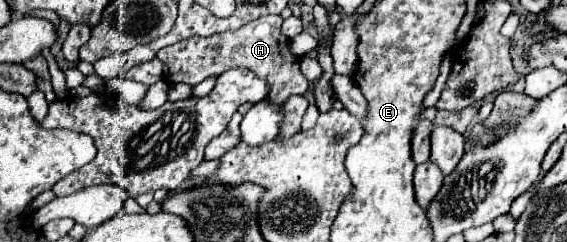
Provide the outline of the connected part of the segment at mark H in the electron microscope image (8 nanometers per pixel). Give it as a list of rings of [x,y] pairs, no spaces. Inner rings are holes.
[[[262,16],[254,22],[248,22],[236,32],[224,32],[214,36],[192,36],[180,40],[172,46],[158,50],[158,60],[164,64],[164,80],[170,84],[184,82],[196,86],[210,76],[220,76],[230,68],[244,66],[268,84],[268,102],[286,102],[294,94],[304,94],[308,90],[308,80],[300,70],[300,60],[290,52],[290,40],[280,34],[282,16]],[[186,76],[186,78],[184,78]]]

